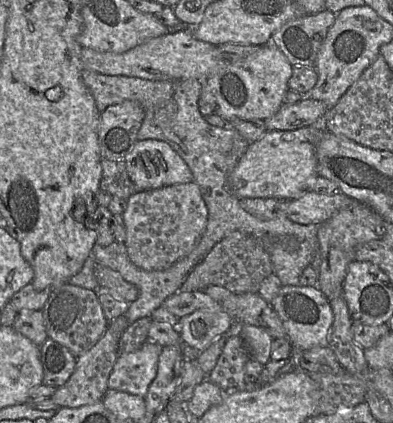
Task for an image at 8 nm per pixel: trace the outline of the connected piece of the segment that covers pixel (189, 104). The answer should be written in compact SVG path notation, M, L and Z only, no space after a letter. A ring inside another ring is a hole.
M90 70L82 71L82 81L90 90L97 110L102 113L107 107L124 101L135 101L144 109L145 116L137 133L137 140L155 139L168 143L187 163L208 210L208 219L205 231L200 239L203 243L205 256L212 248L231 233L241 232L255 237L260 241L270 256L273 273L279 278L282 285L299 286L299 278L307 266L316 269L319 277L319 266L321 263L320 247L317 237L319 225L301 225L291 221L285 212L281 211L281 203L290 200L277 200L273 198L242 198L232 193L228 185L228 177L240 158L248 149L250 143L246 141L236 130L225 125L218 128L210 125L199 111L199 100L202 91L202 83L198 79L190 78L177 81L152 81L137 77L122 75L104 75ZM296 239L299 242L297 249L289 248L289 241Z

